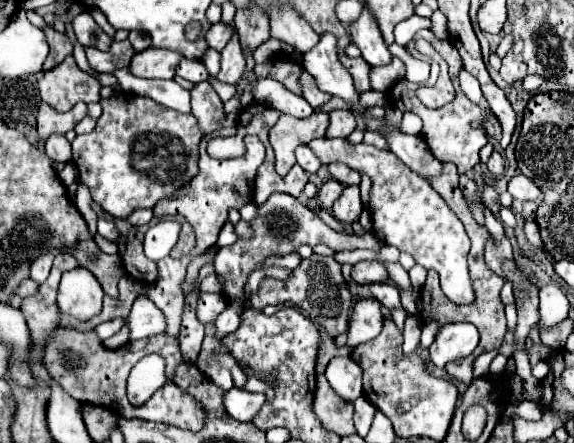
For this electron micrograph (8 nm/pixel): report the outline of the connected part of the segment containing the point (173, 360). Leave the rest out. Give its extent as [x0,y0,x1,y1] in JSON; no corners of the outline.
[43,329,183,419]

